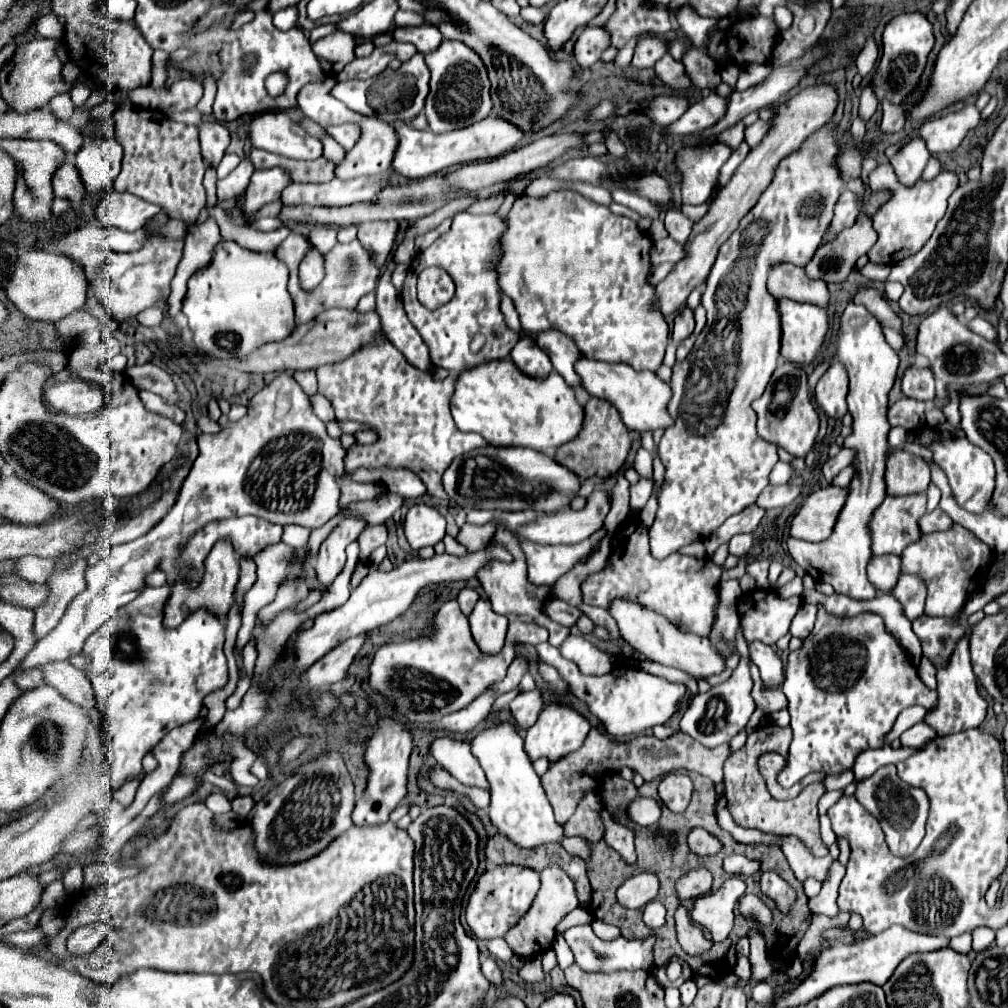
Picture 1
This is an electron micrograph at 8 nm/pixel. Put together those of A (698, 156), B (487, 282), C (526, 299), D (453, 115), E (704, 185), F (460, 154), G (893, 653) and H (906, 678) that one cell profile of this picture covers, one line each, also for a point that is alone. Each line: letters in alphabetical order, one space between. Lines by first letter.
A E
B
C
D
F
G H

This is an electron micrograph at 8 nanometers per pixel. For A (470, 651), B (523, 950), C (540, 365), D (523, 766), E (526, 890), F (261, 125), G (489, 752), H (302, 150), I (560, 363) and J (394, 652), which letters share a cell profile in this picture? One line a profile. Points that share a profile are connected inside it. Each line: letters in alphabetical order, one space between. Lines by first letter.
A J
B
C
D G
E
F H
I

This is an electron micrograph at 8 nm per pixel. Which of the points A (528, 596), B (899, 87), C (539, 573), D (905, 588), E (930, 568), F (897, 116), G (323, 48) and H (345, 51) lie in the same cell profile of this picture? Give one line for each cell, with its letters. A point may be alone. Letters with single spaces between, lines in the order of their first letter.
A
B
C
D
E
F
G H

